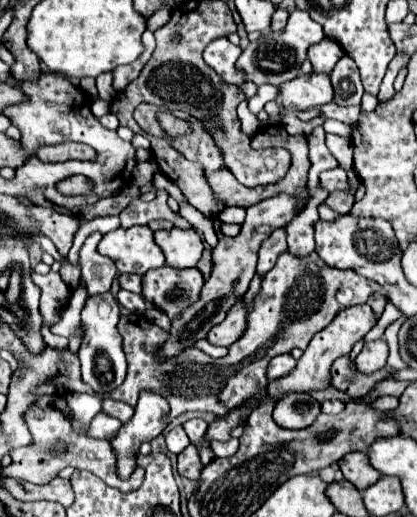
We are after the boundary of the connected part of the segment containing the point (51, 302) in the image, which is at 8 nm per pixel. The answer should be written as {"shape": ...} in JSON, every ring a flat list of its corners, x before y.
{"shape":[[49,273,49,275,31,275,33,283,41,289,41,303,39,303,39,313,43,317,43,327,53,327,55,323,61,321,69,299,71,299,71,289,63,283,59,273]]}

